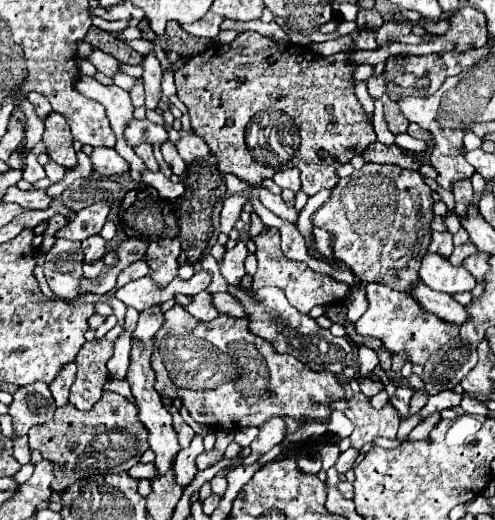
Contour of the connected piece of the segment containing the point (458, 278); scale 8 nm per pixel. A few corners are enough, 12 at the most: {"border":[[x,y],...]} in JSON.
{"border":[[426,252],[420,280],[450,296],[472,292],[476,280],[464,266]]}

